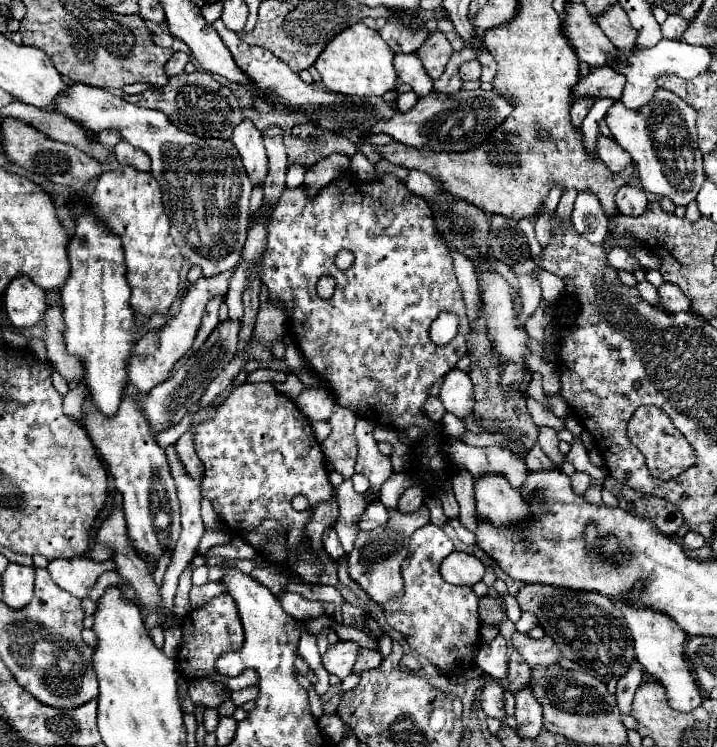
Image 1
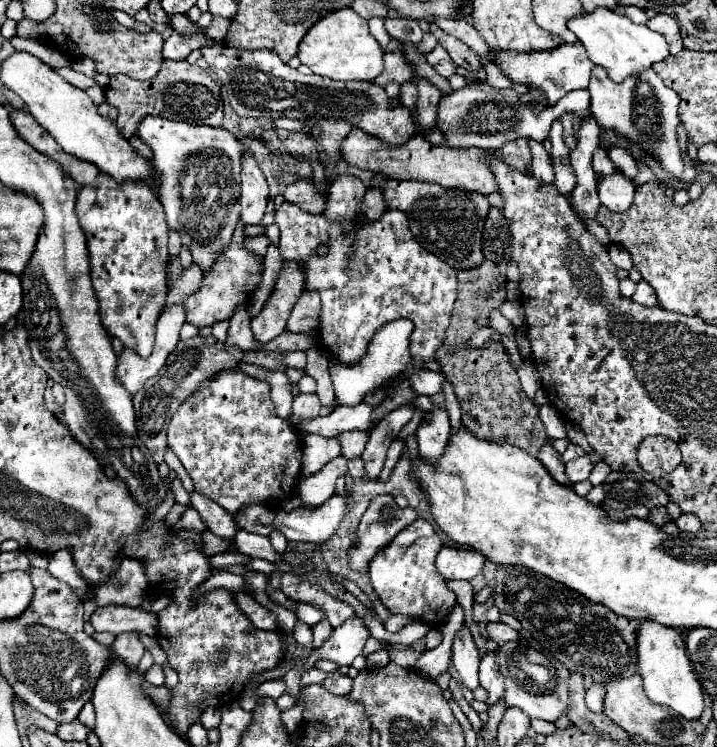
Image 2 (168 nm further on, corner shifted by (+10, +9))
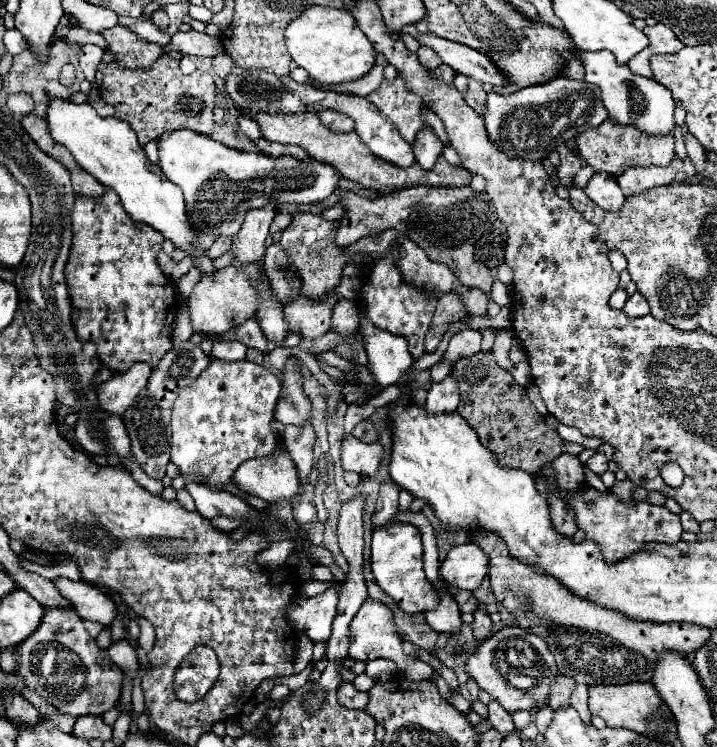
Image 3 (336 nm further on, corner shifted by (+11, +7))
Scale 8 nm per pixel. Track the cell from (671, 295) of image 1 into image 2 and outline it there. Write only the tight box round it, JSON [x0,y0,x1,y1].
[631,280,659,306]

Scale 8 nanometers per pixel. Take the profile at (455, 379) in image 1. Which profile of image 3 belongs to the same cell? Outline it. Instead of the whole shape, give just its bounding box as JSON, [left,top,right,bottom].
[360,320,410,388]

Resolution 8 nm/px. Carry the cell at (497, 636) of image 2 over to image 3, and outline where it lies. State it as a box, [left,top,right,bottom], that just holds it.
[472,610,492,642]

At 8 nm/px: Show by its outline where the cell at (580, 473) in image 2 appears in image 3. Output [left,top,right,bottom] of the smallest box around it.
[586,454,608,476]

